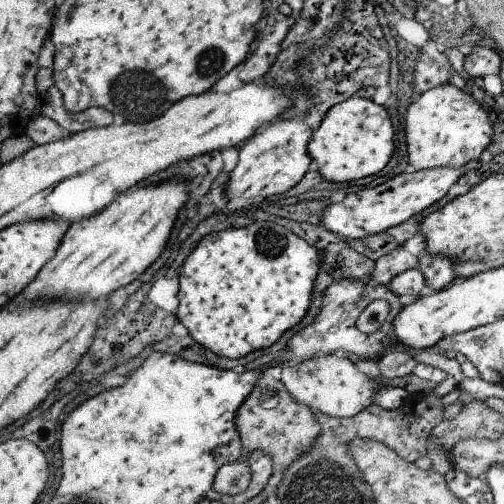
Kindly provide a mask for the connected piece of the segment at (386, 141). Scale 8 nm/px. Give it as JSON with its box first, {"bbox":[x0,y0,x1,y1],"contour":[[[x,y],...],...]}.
{"bbox":[307,98,393,182],"contour":[[[347,98],[327,110],[321,124],[313,130],[307,152],[321,178],[329,182],[353,182],[379,172],[393,154],[393,128],[387,112],[365,98]]]}

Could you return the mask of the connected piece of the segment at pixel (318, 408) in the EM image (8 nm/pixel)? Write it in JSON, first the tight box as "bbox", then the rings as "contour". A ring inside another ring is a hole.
{"bbox":[279,354,377,418],"contour":[[[325,354],[325,356],[313,356],[297,362],[283,362],[281,364],[281,376],[279,380],[289,390],[295,402],[301,406],[307,406],[313,414],[327,414],[331,418],[355,418],[369,406],[373,406],[373,392],[377,390],[377,382],[373,378],[361,374],[353,362],[345,354]]]}

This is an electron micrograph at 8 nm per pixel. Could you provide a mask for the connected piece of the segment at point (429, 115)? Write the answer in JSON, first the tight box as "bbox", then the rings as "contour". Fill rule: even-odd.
{"bbox":[405,84,491,172],"contour":[[[451,84],[423,92],[405,112],[405,146],[415,172],[429,168],[469,168],[473,162],[479,162],[477,156],[489,144],[491,134],[491,124],[481,106]]]}

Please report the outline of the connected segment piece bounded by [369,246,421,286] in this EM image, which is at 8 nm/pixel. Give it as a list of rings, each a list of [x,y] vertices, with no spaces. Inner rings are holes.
[[[399,246],[399,248],[393,248],[393,252],[389,252],[387,256],[375,260],[375,268],[373,268],[369,284],[371,286],[389,286],[389,282],[395,276],[399,276],[407,270],[419,270],[419,268],[421,268],[419,258],[411,256],[409,252],[405,252]]]

